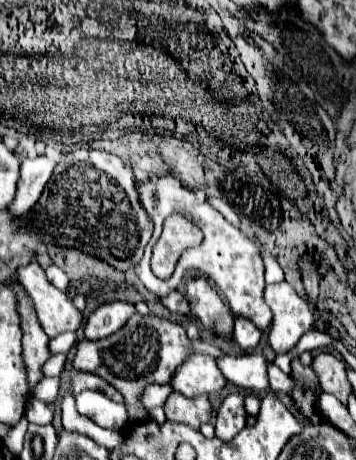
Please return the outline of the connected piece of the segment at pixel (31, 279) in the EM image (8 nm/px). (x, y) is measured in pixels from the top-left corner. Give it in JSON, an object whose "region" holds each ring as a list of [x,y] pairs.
{"region":[[[31,261],[17,273],[17,281],[31,295],[41,327],[49,337],[57,337],[65,331],[77,331],[83,321],[81,313],[71,305],[67,293],[61,293],[47,281],[39,263]]]}

